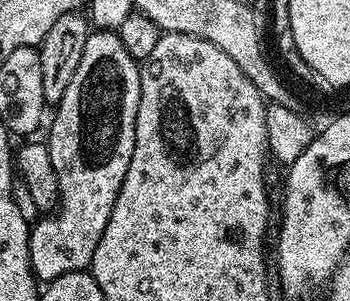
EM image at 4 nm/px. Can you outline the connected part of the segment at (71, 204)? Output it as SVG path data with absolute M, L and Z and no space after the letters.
M96 29L89 34L86 47L82 49L82 59L78 61L78 69L74 69L74 77L55 108L56 120L46 136L50 161L54 165L54 173L58 173L60 202L51 213L37 218L28 233L30 265L41 284L52 283L66 273L88 271L92 266L94 249L98 249L98 241L102 241L106 221L110 221L114 201L118 201L118 189L122 189L122 181L134 153L140 68L137 59L126 53L126 45L122 45L116 31Z

